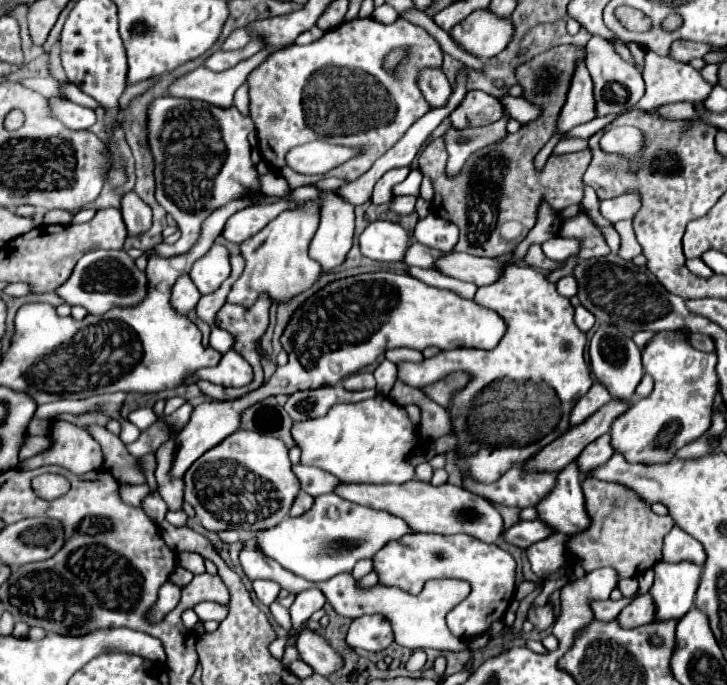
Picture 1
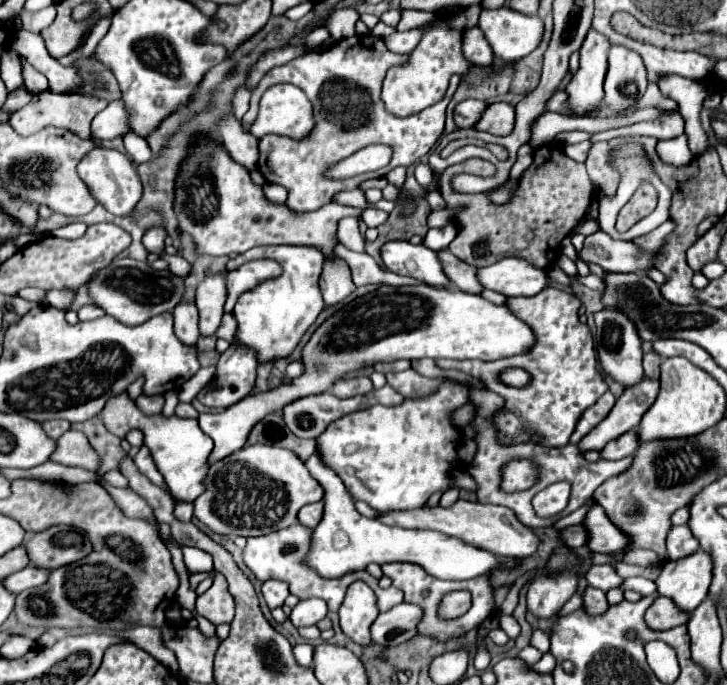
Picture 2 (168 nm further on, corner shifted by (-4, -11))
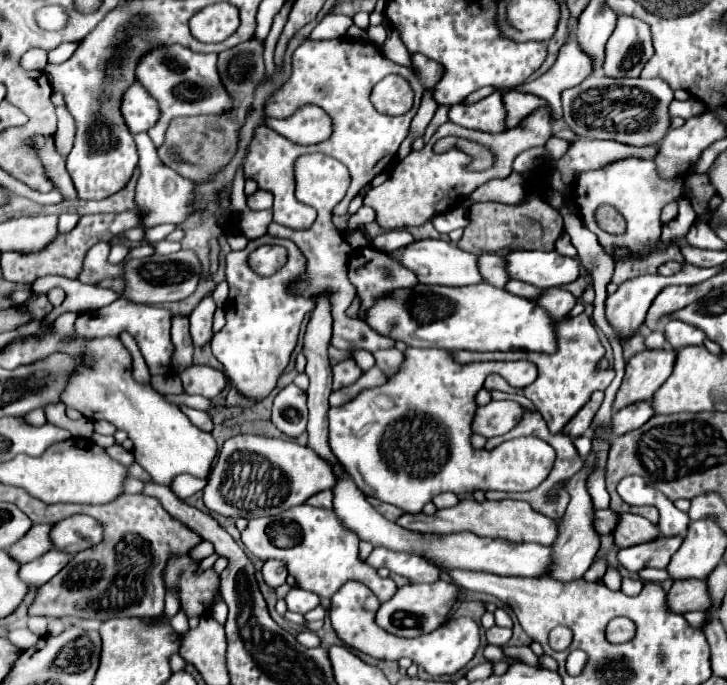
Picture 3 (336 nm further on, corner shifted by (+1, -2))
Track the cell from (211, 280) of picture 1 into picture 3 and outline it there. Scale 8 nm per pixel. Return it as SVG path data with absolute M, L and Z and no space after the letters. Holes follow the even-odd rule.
M211 296L203 298L199 306L191 312L189 322L191 322L191 340L193 346L205 346L213 338L213 312L215 312L215 302Z

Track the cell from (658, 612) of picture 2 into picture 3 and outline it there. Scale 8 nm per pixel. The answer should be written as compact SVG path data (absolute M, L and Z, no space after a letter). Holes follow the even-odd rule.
M685 580L685 582L673 582L673 588L667 594L669 608L677 614L685 614L691 610L709 610L711 608L711 596L707 590L705 580Z

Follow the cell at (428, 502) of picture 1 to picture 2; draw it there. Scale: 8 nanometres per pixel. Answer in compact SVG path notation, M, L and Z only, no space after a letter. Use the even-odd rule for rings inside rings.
M458 499L450 507L426 505L426 507L420 507L414 511L386 511L386 513L380 513L376 519L380 523L406 527L406 529L440 531L444 535L462 539L464 543L470 543L474 547L482 547L486 551L494 551L496 555L506 555L506 557L528 557L538 547L538 537L534 535L534 531L530 527L522 525L510 509L498 507L498 505L482 505L478 501L472 503L472 501Z

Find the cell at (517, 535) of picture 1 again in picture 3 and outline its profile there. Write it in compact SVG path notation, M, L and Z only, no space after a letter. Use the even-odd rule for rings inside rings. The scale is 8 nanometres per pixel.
M597 510L595 512L595 528L599 534L611 534L617 526L619 514L613 510Z

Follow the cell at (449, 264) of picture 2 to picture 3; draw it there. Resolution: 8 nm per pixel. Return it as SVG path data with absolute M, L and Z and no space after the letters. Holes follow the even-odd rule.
M487 254L487 256L479 256L479 268L481 274L485 278L485 282L497 286L497 288L505 288L505 284L511 280L509 274L505 274L505 258L497 256L497 254Z

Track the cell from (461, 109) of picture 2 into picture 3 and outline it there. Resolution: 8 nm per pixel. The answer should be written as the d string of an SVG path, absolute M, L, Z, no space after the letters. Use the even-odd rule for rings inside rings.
M493 92L491 96L483 98L477 104L465 106L465 104L455 104L449 108L449 122L459 124L463 128L471 130L481 130L481 132L505 132L505 104L503 104L503 94Z

